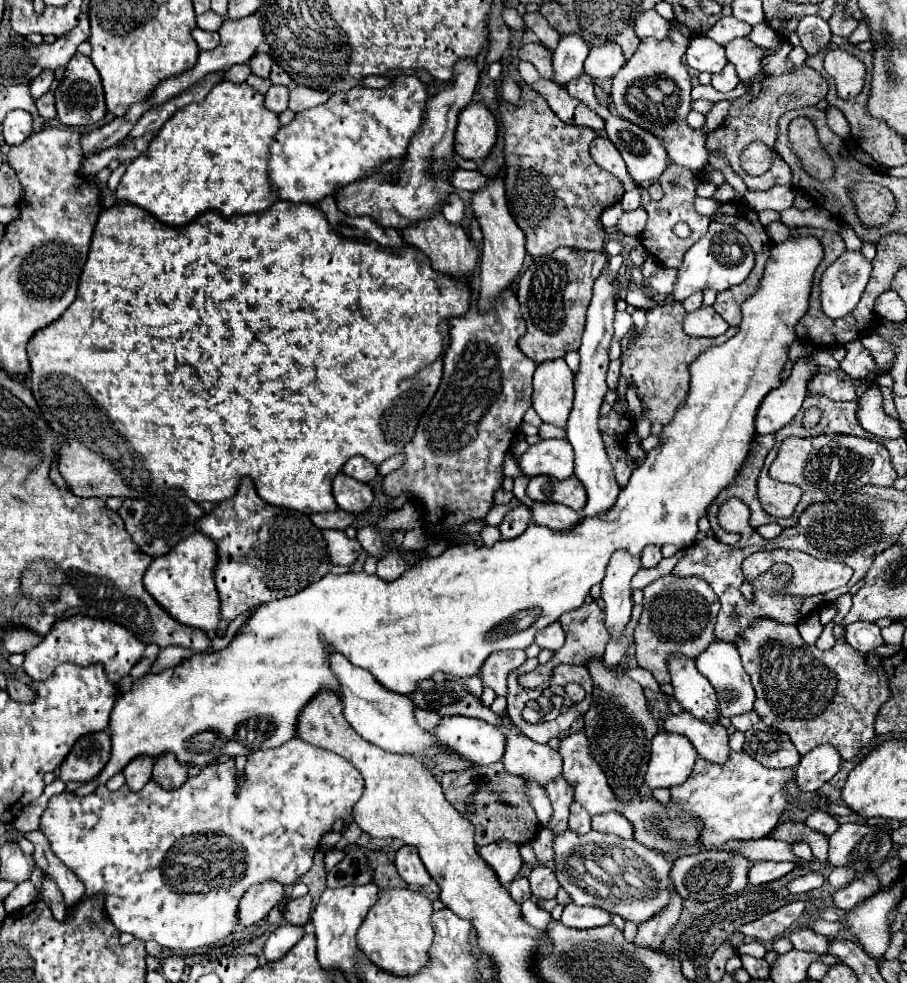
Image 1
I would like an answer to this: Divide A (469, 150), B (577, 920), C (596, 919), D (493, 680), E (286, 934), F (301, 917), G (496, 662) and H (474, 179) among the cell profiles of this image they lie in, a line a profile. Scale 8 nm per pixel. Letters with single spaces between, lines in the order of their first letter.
A
B C
D G
E
F
H

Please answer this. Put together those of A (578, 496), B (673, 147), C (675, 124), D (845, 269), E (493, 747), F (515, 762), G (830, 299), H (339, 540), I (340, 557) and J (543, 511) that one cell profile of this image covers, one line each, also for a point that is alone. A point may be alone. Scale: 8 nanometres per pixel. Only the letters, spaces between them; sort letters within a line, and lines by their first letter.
A
B C
D G
E
F
H I
J

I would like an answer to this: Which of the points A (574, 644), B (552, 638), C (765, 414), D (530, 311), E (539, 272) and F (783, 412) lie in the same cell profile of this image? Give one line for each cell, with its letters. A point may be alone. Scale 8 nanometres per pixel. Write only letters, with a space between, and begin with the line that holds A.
A
B
C F
D E

